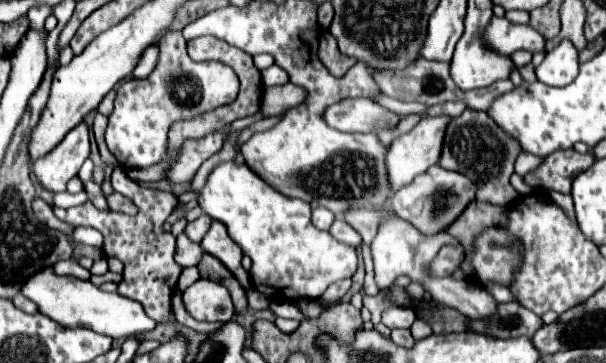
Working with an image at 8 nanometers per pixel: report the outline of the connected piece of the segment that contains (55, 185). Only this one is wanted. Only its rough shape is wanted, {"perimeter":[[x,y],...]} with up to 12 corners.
{"perimeter":[[81,122],[31,170],[51,194],[65,192],[89,156]]}

